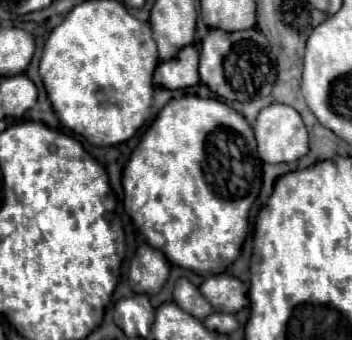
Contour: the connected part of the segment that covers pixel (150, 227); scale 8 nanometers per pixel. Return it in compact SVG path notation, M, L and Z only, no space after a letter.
M198 95L170 99L142 137L142 143L134 149L122 175L124 209L146 243L162 251L172 265L190 269L198 275L210 275L210 271L212 275L224 273L228 265L236 261L248 233L248 211L262 185L260 169L254 167L258 165L254 155L250 155L250 159L246 157L240 163L242 167L236 167L234 157L230 159L230 155L224 155L226 149L222 147L226 141L220 141L220 125L248 125L248 121L216 99L202 99Z

